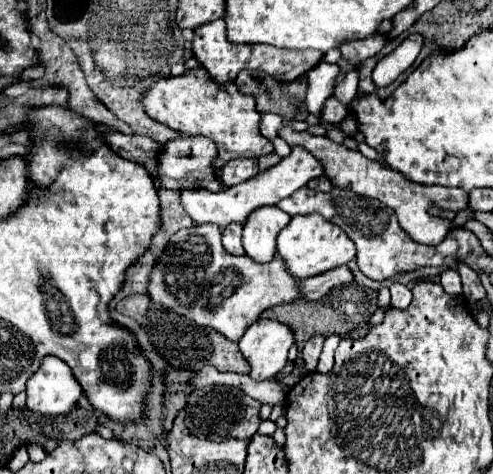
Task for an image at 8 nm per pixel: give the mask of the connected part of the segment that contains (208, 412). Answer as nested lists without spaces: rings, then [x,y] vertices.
[[[210,385],[202,389],[194,389],[188,395],[188,403],[184,407],[186,411],[186,427],[192,435],[198,435],[200,439],[210,441],[224,441],[224,439],[250,439],[260,425],[258,419],[260,403],[254,399],[246,399],[240,389],[228,387],[228,385]]]

